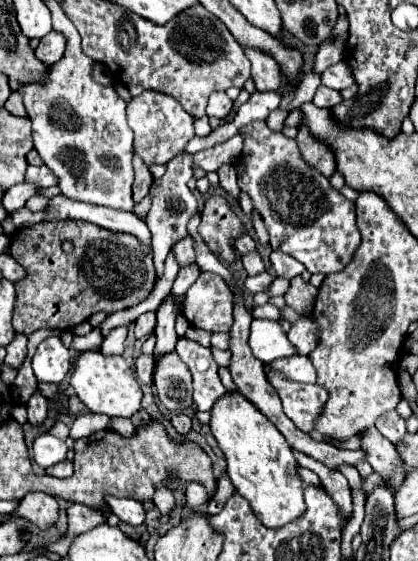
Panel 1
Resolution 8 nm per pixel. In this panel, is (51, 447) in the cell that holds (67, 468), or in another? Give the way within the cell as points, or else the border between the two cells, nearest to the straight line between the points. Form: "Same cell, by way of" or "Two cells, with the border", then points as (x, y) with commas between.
Two cells, with the border (45, 468), (50, 467), (51, 465), (56, 465), (57, 463), (66, 460)

